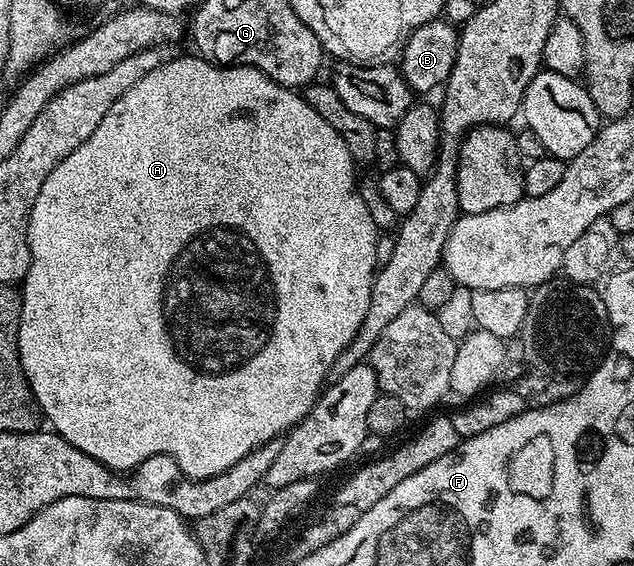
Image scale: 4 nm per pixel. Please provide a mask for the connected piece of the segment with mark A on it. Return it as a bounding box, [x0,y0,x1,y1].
[19,57,380,479]

